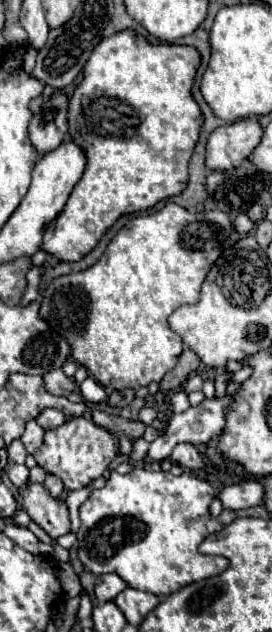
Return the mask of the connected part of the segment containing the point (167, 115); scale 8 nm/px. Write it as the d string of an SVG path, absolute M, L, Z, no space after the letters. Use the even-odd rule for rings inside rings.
M121 30L109 38L103 38L95 46L83 68L83 82L75 88L69 100L69 130L73 140L85 150L87 168L53 226L47 226L45 230L43 248L49 254L65 262L81 260L97 246L101 236L119 216L149 210L157 202L179 194L187 186L187 160L193 154L197 130L203 126L203 112L191 94L199 64L201 56L197 48L179 44L151 44L133 30ZM107 126L121 126L117 128L119 134L113 136L113 128Z

